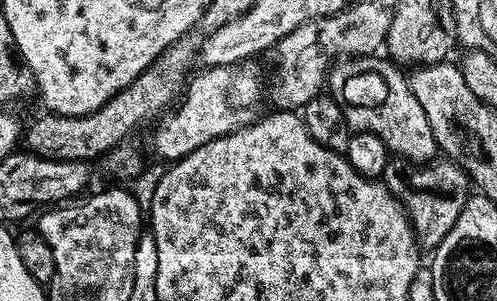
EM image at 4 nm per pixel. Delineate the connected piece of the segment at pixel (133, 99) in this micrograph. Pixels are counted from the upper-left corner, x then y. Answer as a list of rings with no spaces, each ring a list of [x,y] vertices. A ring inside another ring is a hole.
[[[185,34],[168,47],[161,56],[150,65],[130,86],[126,86],[114,98],[106,101],[98,110],[85,116],[53,116],[43,114],[32,125],[27,125],[22,136],[22,144],[33,156],[41,156],[47,160],[82,160],[92,162],[95,156],[103,157],[123,145],[128,135],[139,124],[147,122],[151,116],[159,117],[164,107],[177,99],[178,93],[185,87],[189,79],[188,72],[193,60],[195,62],[201,37],[196,34]]]

